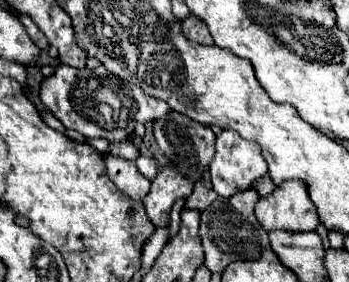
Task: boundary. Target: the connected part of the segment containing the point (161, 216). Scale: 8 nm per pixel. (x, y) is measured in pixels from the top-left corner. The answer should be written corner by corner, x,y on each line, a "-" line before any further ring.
173,164
159,170
159,174
151,180
151,190
143,200
145,212
151,222
159,226
169,224
169,210
177,198
189,198
193,192
193,184
177,172

